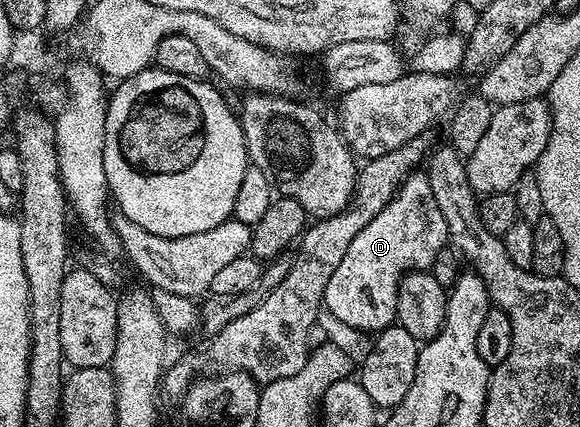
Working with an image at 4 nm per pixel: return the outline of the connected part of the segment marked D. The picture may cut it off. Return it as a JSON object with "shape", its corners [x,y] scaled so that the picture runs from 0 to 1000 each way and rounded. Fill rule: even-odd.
{"shape":[[[717,403],[695,424],[695,438],[681,454],[681,466],[616,553],[609,553],[609,571],[595,600],[588,600],[588,618],[574,637],[567,665],[557,686],[557,717],[588,754],[607,763],[612,773],[640,773],[652,778],[683,752],[686,731],[686,693],[690,660],[707,635],[734,635],[753,607],[753,595],[772,574],[771,527],[767,506],[760,506],[760,487],[753,482],[753,466],[747,459],[743,419],[734,405]]]}

